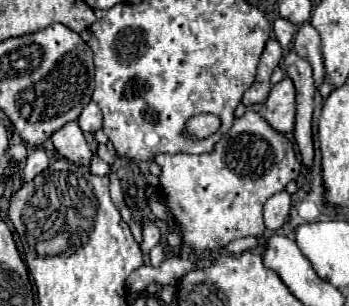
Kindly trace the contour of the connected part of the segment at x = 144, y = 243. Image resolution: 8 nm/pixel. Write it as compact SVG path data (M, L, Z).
M143 218L143 222L141 222L141 232L143 232L143 240L139 242L139 248L143 250L143 256L147 256L149 250L159 242L161 234L159 234L157 224L155 224L153 220L149 220L149 218Z

